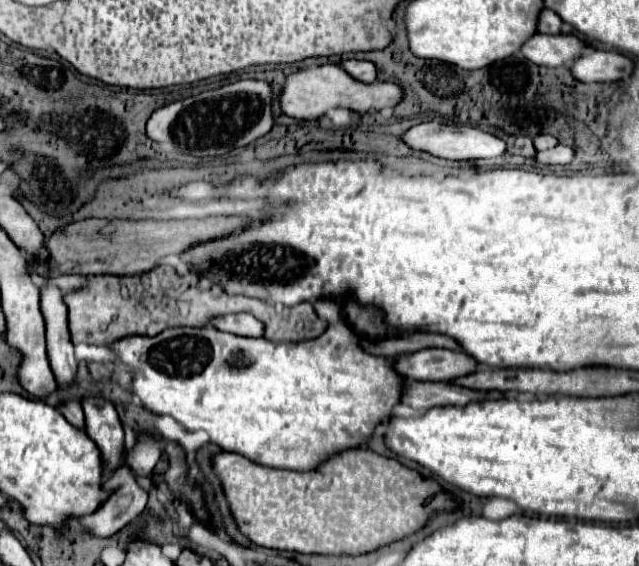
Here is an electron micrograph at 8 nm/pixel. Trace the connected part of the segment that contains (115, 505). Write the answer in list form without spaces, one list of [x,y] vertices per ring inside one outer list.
[[[124,466],[106,478],[102,490],[112,492],[108,500],[102,502],[92,514],[80,516],[78,520],[88,534],[96,538],[110,538],[146,508],[148,494],[136,484],[130,470]]]

